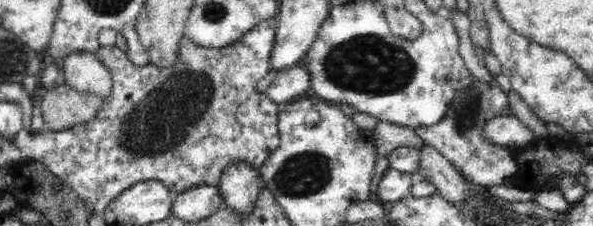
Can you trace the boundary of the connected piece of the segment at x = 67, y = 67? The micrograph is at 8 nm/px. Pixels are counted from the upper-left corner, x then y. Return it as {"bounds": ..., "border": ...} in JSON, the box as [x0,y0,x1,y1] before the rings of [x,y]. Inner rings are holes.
{"bounds":[60,51,112,103],"border":[[[73,51],[60,60],[62,81],[82,93],[97,93],[103,103],[112,89],[112,76],[96,53]]]}

